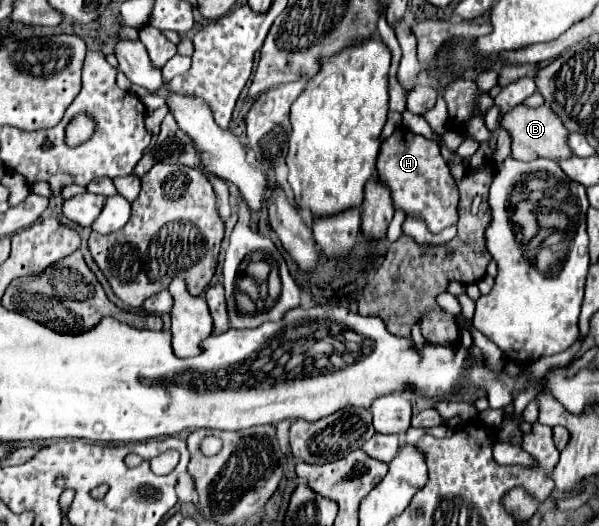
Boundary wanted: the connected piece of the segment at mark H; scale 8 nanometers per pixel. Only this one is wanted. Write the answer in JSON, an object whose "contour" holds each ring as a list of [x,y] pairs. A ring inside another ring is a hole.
{"contour":[[[399,126],[381,146],[377,158],[377,174],[379,180],[391,188],[395,208],[405,210],[407,216],[421,216],[431,232],[441,232],[443,228],[457,224],[459,192],[435,140],[427,140]]]}

